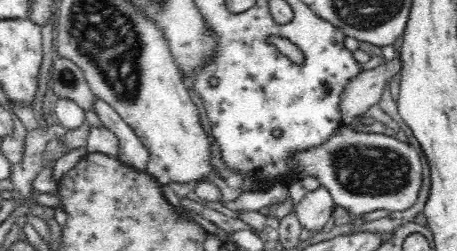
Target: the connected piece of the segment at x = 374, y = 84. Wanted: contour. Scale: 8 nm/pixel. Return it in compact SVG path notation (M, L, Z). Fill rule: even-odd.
M405 35L395 38L393 45L397 50L397 58L387 61L373 69L365 69L363 74L351 81L342 94L342 114L345 114L345 125L348 125L362 114L365 114L373 104L379 102L383 88L395 76L402 74L402 44Z

